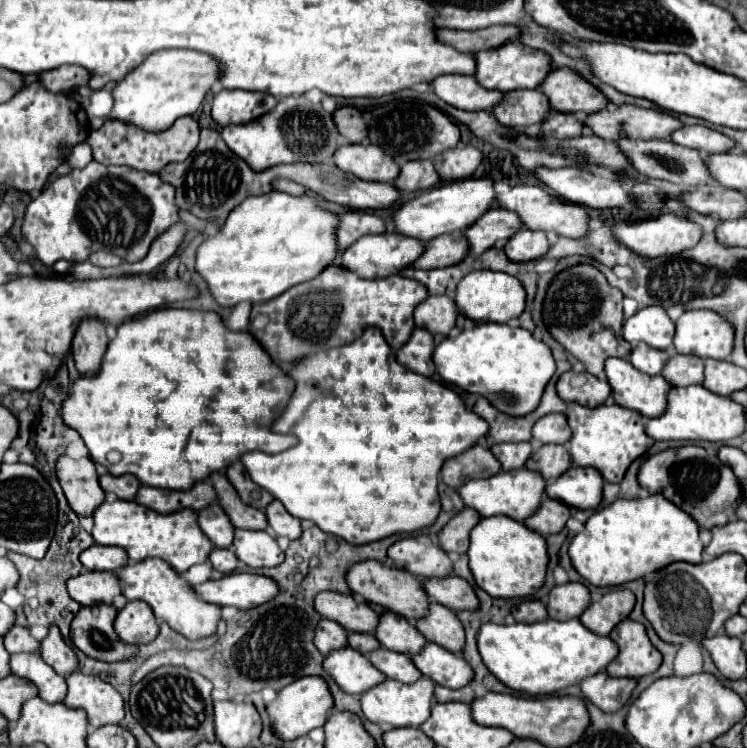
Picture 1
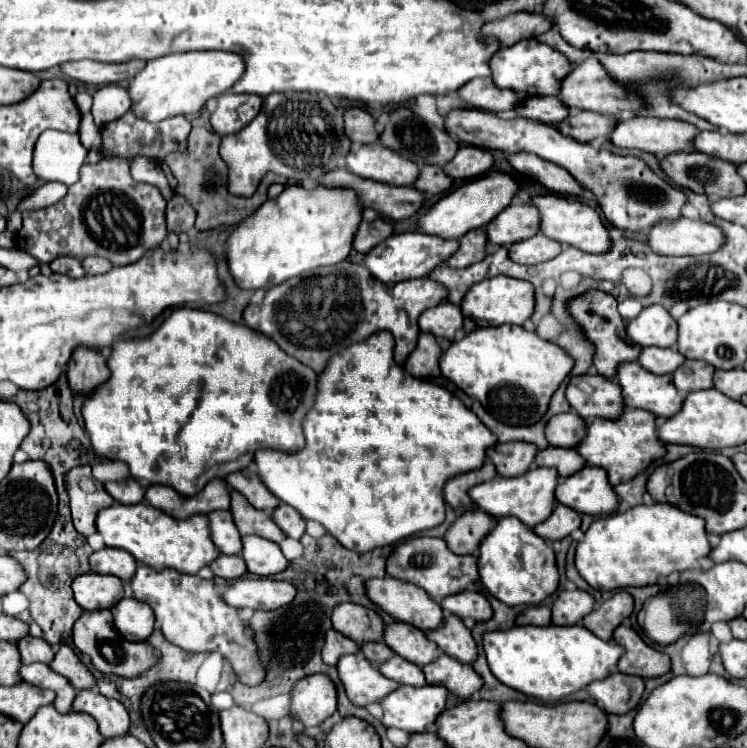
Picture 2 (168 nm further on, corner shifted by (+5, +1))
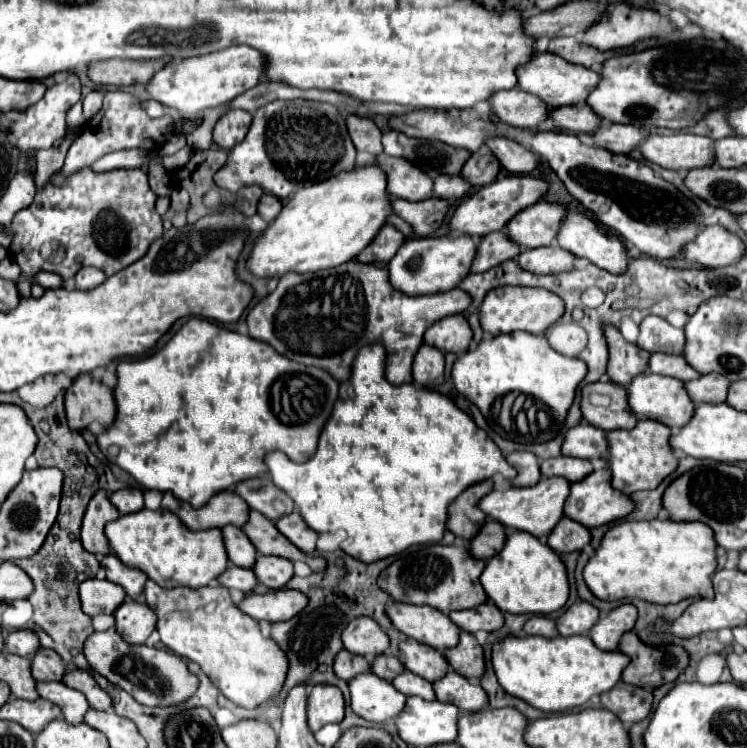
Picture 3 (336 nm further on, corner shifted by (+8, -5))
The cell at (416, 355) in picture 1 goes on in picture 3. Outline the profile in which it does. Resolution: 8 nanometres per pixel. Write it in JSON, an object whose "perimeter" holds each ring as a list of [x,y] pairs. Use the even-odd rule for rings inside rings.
{"perimeter":[[[422,344],[414,358],[414,382],[424,388],[434,388],[444,382],[444,354],[428,344]]]}

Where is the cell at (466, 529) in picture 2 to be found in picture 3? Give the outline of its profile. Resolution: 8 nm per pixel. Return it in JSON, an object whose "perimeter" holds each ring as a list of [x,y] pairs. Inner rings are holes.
{"perimeter":[[[488,520],[482,526],[480,536],[470,540],[468,548],[470,548],[470,554],[474,558],[488,560],[488,558],[492,558],[492,556],[496,556],[500,552],[500,548],[504,546],[504,540],[506,540],[506,528],[500,522]]]}

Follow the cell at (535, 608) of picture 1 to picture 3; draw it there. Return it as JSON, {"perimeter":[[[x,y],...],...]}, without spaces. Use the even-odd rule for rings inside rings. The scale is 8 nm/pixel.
{"perimeter":[[[532,616],[524,624],[524,632],[530,636],[544,636],[544,638],[556,638],[558,636],[554,620],[550,620],[546,616]]]}

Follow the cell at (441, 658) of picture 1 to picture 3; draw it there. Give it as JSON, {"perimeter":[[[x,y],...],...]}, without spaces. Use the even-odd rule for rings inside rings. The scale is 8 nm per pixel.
{"perimeter":[[[450,670],[442,680],[434,682],[436,698],[440,702],[450,702],[462,712],[478,712],[488,706],[488,696],[478,682],[472,682],[454,670]]]}

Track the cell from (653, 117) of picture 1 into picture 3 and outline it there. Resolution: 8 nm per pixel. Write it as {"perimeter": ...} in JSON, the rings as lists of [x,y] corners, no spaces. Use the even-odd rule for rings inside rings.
{"perimeter":[[[690,132],[672,136],[652,134],[640,146],[646,160],[678,172],[704,168],[714,164],[714,140]]]}

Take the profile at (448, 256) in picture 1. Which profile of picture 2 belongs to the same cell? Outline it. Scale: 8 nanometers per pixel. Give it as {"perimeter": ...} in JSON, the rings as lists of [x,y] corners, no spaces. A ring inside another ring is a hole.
{"perimeter":[[[483,228],[469,230],[467,234],[463,234],[459,238],[457,252],[453,256],[449,256],[443,264],[451,266],[451,268],[467,268],[485,256],[485,244],[487,244],[487,238],[485,238]]]}

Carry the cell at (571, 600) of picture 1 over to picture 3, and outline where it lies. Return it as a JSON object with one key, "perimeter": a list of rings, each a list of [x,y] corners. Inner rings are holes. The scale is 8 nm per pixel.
{"perimeter":[[[588,602],[572,604],[558,620],[556,628],[560,636],[576,636],[576,634],[588,634],[590,626],[598,622],[598,610]]]}

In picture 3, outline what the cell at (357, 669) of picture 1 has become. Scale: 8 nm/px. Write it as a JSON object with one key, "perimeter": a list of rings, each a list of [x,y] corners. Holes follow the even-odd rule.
{"perimeter":[[[360,674],[350,682],[352,710],[368,722],[394,720],[404,704],[406,696],[400,694],[392,682],[380,680],[376,674]]]}

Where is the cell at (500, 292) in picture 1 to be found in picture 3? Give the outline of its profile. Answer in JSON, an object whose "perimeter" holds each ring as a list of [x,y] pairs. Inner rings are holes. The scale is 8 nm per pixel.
{"perimeter":[[[504,286],[490,290],[480,306],[480,324],[484,332],[494,336],[508,334],[516,330],[524,330],[530,334],[544,334],[558,318],[564,316],[564,300],[550,290],[544,288],[518,288],[518,286]]]}

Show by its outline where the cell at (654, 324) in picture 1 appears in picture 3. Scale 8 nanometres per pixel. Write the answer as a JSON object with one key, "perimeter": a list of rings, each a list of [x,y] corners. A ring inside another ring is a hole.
{"perimeter":[[[646,316],[640,324],[638,346],[648,352],[664,354],[682,354],[684,350],[684,330],[674,328],[660,316]]]}

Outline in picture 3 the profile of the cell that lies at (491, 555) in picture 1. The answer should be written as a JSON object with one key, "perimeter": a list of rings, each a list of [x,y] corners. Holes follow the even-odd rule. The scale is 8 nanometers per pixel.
{"perimeter":[[[522,530],[508,532],[502,552],[486,562],[480,582],[488,598],[502,612],[510,614],[550,614],[560,610],[570,596],[568,574],[560,556],[542,540]]]}

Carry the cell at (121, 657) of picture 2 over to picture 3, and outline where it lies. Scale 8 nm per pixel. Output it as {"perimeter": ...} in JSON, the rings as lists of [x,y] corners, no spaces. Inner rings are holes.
{"perimeter":[[[116,628],[106,632],[94,632],[84,644],[84,656],[90,666],[102,674],[108,682],[126,690],[136,702],[144,706],[178,706],[194,696],[198,690],[198,678],[186,666],[186,662],[166,650],[156,650],[152,646],[132,646],[122,640]]]}

